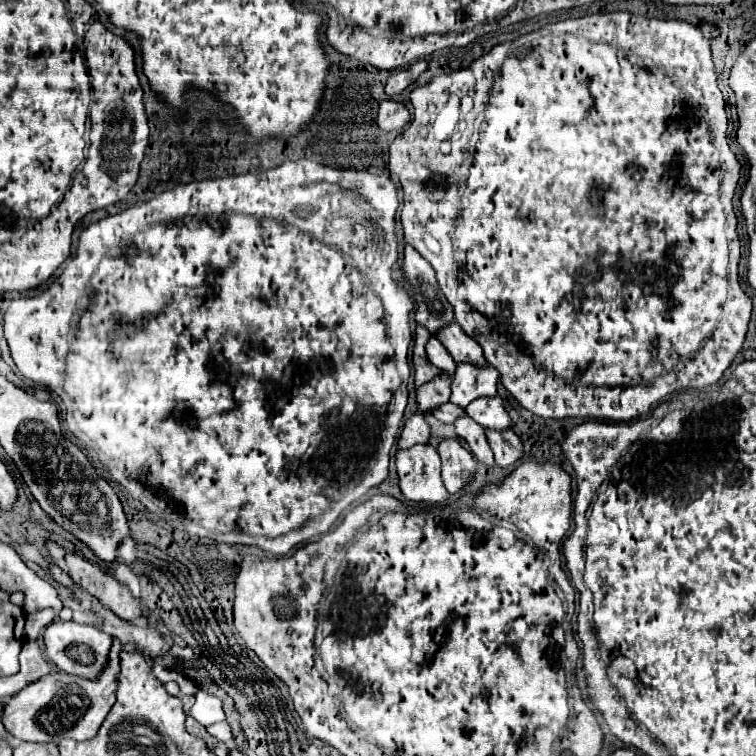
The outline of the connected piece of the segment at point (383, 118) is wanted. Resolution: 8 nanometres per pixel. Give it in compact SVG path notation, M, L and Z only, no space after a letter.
M385 99L379 105L379 117L377 117L377 125L383 131L401 131L407 127L407 123L411 121L409 111L405 109L405 105L393 101L393 99Z

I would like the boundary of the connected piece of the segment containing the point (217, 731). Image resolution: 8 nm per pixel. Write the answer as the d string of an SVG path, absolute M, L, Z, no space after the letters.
M224 720L206 728L208 733L218 741L228 743L232 739L232 732L229 724Z

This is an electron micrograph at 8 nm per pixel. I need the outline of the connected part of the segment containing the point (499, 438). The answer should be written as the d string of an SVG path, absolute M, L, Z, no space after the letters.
M505 429L505 431L485 431L485 433L493 449L497 467L511 467L523 457L523 443L513 431Z

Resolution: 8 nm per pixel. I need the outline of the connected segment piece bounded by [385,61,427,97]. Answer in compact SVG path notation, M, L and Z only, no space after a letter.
M419 61L415 63L413 67L409 67L407 71L399 71L399 73L393 73L389 79L387 79L387 85L385 85L385 93L389 97L393 95L399 95L403 89L407 89L423 71L425 71L427 63L425 61Z

